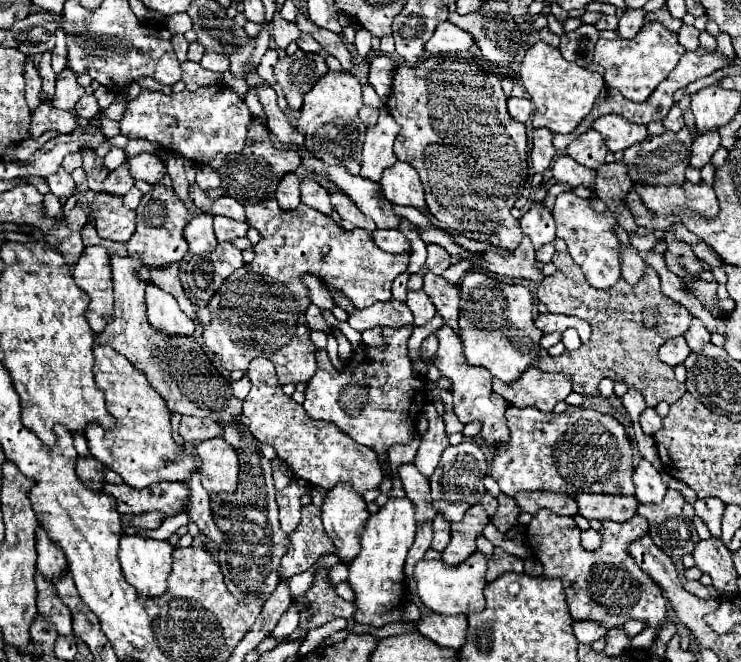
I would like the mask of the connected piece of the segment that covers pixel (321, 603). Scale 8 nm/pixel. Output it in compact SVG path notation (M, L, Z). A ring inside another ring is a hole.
M319 571L315 577L315 585L301 597L295 599L295 605L299 607L299 627L309 631L315 627L325 625L327 621L335 617L351 619L355 613L355 605L339 599L335 595L335 589L327 587L327 573Z

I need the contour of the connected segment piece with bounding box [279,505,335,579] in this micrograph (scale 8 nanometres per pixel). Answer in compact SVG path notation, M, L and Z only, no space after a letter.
M307 505L301 509L301 515L303 521L289 535L289 549L279 565L281 579L303 573L311 565L315 565L319 557L335 553L335 545L321 525L321 509Z

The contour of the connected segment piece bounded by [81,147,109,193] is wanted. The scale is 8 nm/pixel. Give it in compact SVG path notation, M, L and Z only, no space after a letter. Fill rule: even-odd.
M85 147L85 151L81 151L83 155L83 169L87 173L87 187L95 193L103 191L103 179L109 175L109 169L103 165L103 159L97 157L95 151L91 151L89 147Z

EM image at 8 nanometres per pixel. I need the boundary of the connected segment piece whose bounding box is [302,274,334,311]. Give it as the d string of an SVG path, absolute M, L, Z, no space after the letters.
M306 274L302 278L303 283L309 289L309 297L312 303L322 311L332 310L334 300L326 286L314 275Z

